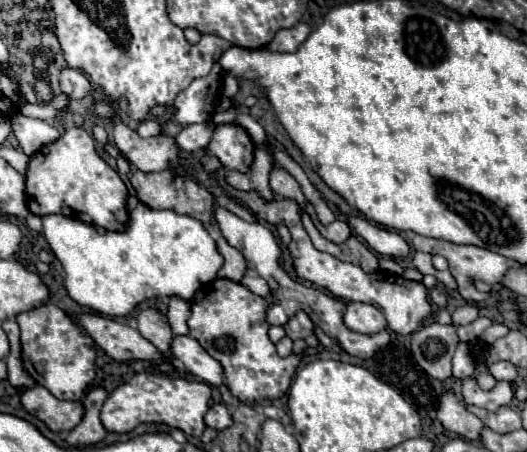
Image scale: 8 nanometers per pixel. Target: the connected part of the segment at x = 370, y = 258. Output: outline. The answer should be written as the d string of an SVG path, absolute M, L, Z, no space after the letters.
M301 212L301 220L305 226L305 232L309 234L309 238L317 250L327 252L343 262L351 262L351 264L359 266L363 272L377 272L379 270L377 256L363 242L359 242L355 236L349 236L349 240L345 240L343 244L333 244L319 234L319 230L313 226L311 218L305 212Z

